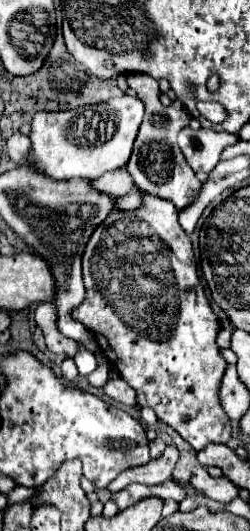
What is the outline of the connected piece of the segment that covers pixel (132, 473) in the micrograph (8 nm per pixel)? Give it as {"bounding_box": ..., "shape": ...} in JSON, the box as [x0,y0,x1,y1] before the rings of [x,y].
{"bounding_box":[109,446,177,492],"shape":[[[167,446],[167,448],[165,448],[155,460],[151,460],[149,464],[145,464],[145,466],[135,466],[135,468],[127,468],[123,474],[119,474],[119,476],[109,484],[109,490],[111,490],[111,492],[119,492],[119,490],[123,490],[125,486],[129,486],[129,484],[133,484],[133,482],[153,486],[153,484],[171,480],[175,462],[177,462],[177,460],[175,460],[175,446]]]}

